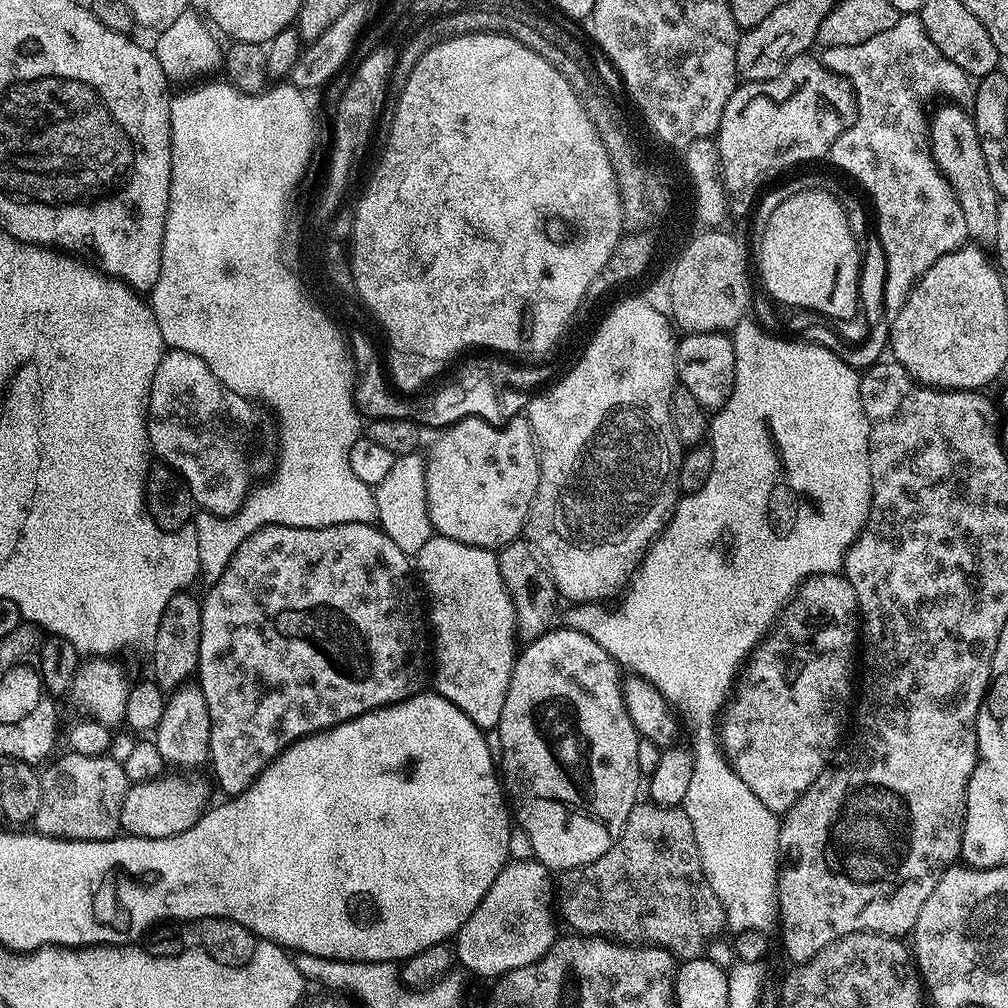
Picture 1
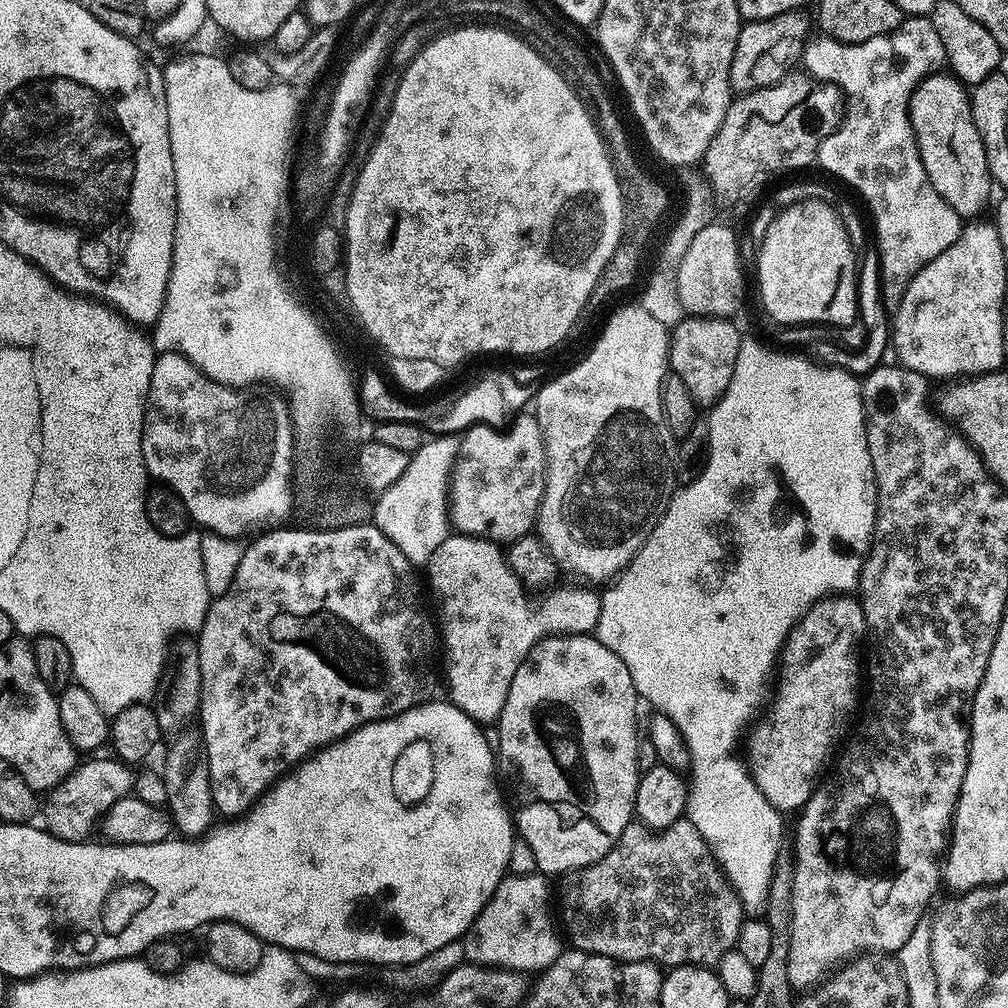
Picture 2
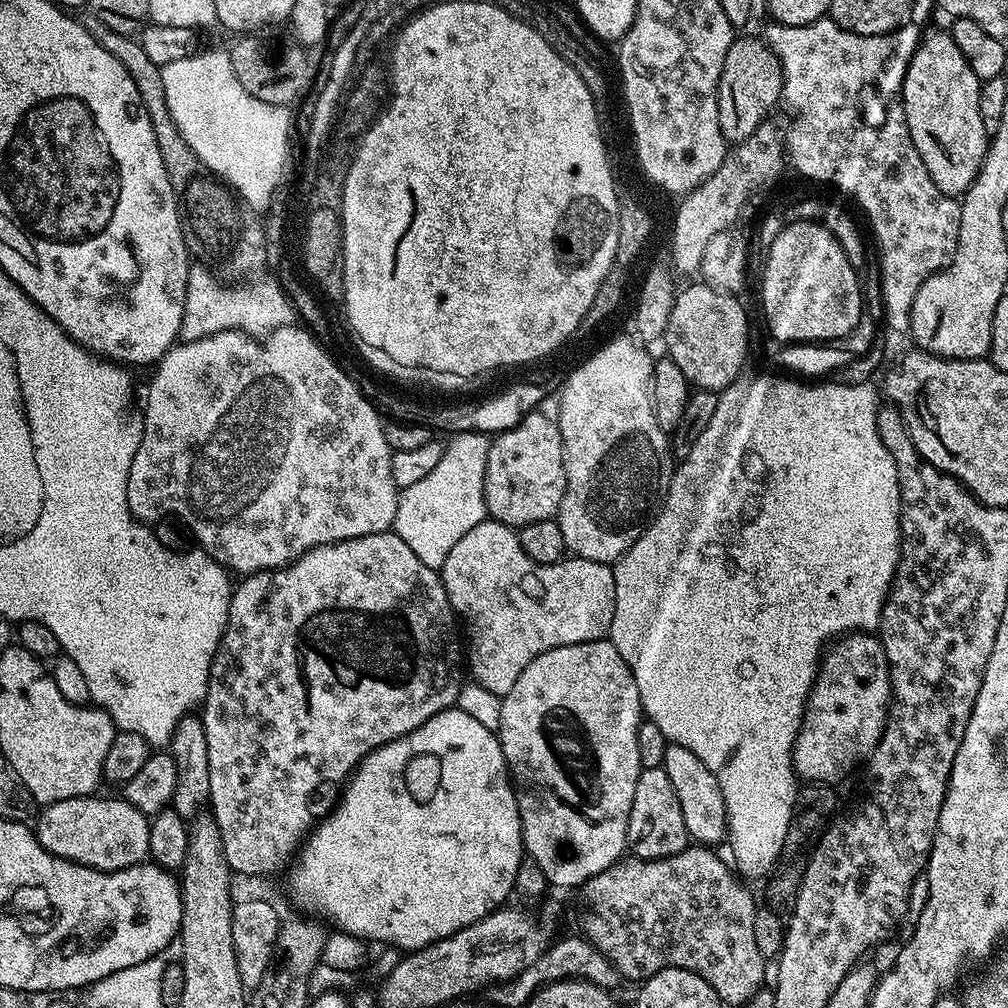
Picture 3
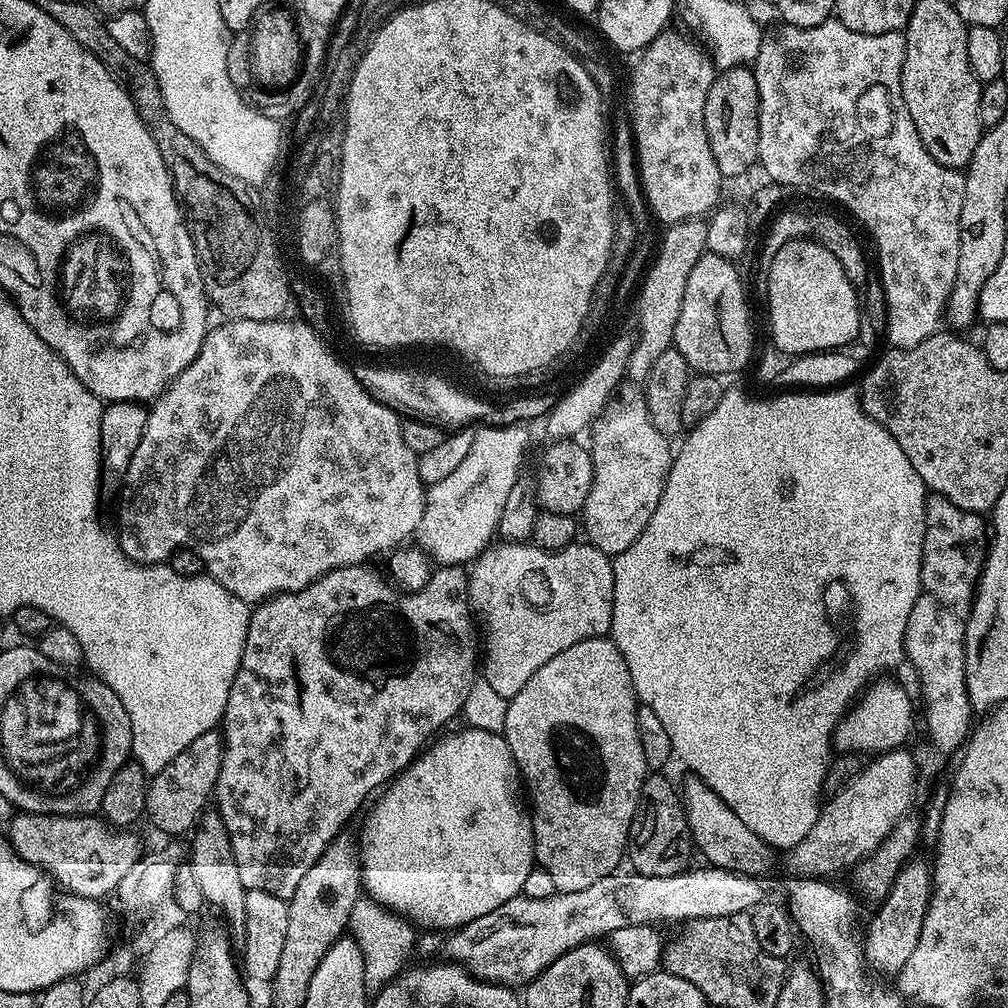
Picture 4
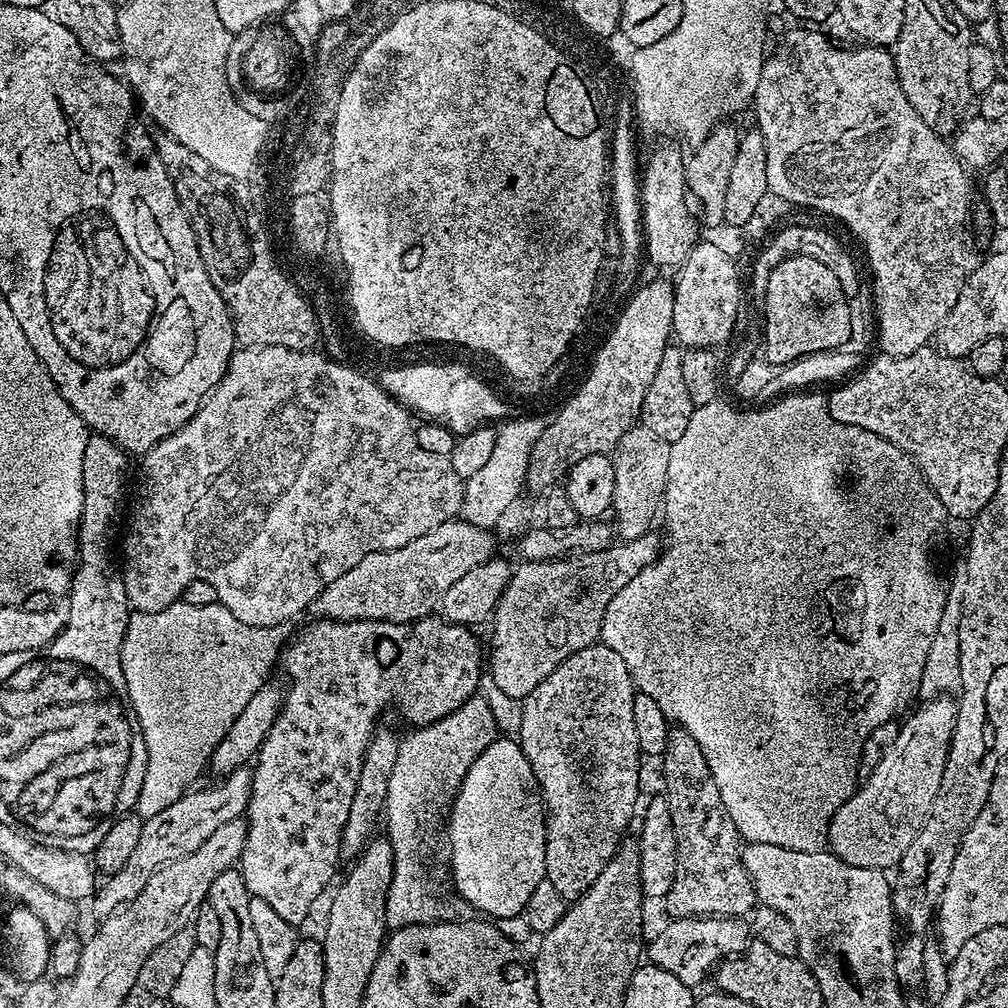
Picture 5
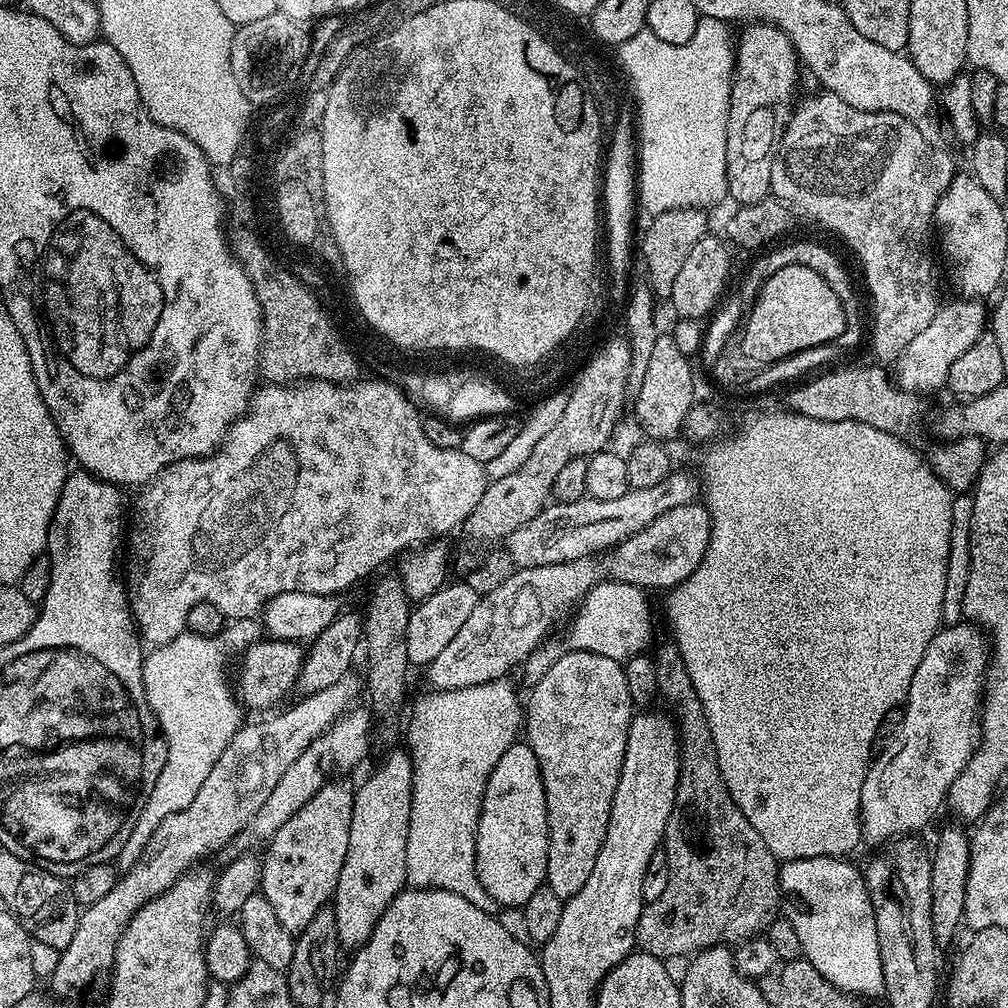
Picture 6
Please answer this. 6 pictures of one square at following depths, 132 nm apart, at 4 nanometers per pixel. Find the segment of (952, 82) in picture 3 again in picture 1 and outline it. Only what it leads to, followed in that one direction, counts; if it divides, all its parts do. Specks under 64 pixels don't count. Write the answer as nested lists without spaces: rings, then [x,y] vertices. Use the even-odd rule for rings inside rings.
[[[944,106],[948,108],[940,109],[930,120],[930,151],[932,160],[940,167],[940,172],[947,177],[954,194],[958,198],[958,206],[962,206],[962,218],[969,226],[976,224],[988,224],[995,226],[998,222],[998,206],[1001,202],[999,196],[994,190],[994,182],[990,182],[990,170],[986,170],[986,158],[982,158],[982,146],[978,142],[976,133],[976,123],[972,121],[971,115],[968,115],[958,109],[958,106]]]

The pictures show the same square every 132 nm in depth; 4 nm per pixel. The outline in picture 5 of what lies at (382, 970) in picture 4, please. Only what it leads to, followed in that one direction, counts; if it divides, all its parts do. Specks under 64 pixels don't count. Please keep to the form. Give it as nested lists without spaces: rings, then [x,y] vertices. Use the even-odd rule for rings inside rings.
[[[483,694],[471,696],[462,706],[444,718],[429,724],[413,727],[412,732],[400,741],[398,762],[394,762],[394,770],[390,773],[390,786],[386,790],[386,802],[382,813],[382,824],[388,827],[386,839],[394,854],[392,876],[389,878],[388,893],[384,899],[384,923],[389,929],[405,928],[415,924],[455,924],[465,920],[477,919],[478,913],[456,893],[450,879],[450,872],[443,863],[436,864],[436,827],[446,820],[446,809],[466,770],[497,739],[496,716],[488,705]]]

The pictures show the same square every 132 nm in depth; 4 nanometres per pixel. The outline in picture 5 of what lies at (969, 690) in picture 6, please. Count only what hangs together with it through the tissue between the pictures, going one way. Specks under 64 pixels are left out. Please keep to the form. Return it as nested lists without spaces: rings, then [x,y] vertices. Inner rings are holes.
[[[941,695],[935,700],[925,700],[919,706],[921,708],[916,713],[913,711],[907,717],[908,721],[900,724],[900,733],[894,740],[894,744],[886,750],[885,756],[868,780],[857,787],[830,822],[826,837],[827,847],[837,858],[850,866],[881,870],[895,869],[906,854],[906,849],[910,847],[910,842],[918,838],[918,830],[922,830],[930,814],[930,806],[942,782],[942,770],[946,766],[946,754],[956,725],[957,701],[947,695]]]

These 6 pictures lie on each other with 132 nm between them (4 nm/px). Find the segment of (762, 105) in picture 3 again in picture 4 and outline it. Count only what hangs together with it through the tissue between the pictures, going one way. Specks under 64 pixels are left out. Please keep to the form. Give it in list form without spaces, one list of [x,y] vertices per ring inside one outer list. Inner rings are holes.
[[[751,67],[725,68],[706,94],[706,134],[721,177],[740,176],[758,160],[758,82]]]

